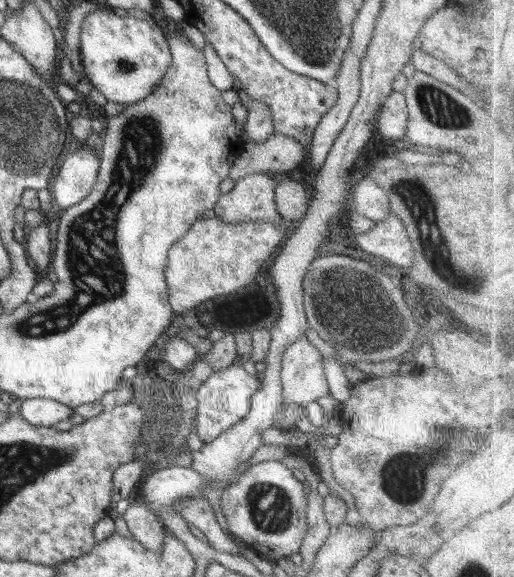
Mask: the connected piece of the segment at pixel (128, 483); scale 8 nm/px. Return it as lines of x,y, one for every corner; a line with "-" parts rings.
141,459
138,461
134,460
120,465
116,470
114,470
114,477
112,477
114,488
112,491
112,501
110,501
109,510
116,508
116,504
120,499
130,497
132,488
136,486
136,481
142,478
144,468
152,465
152,462
153,461
148,459

